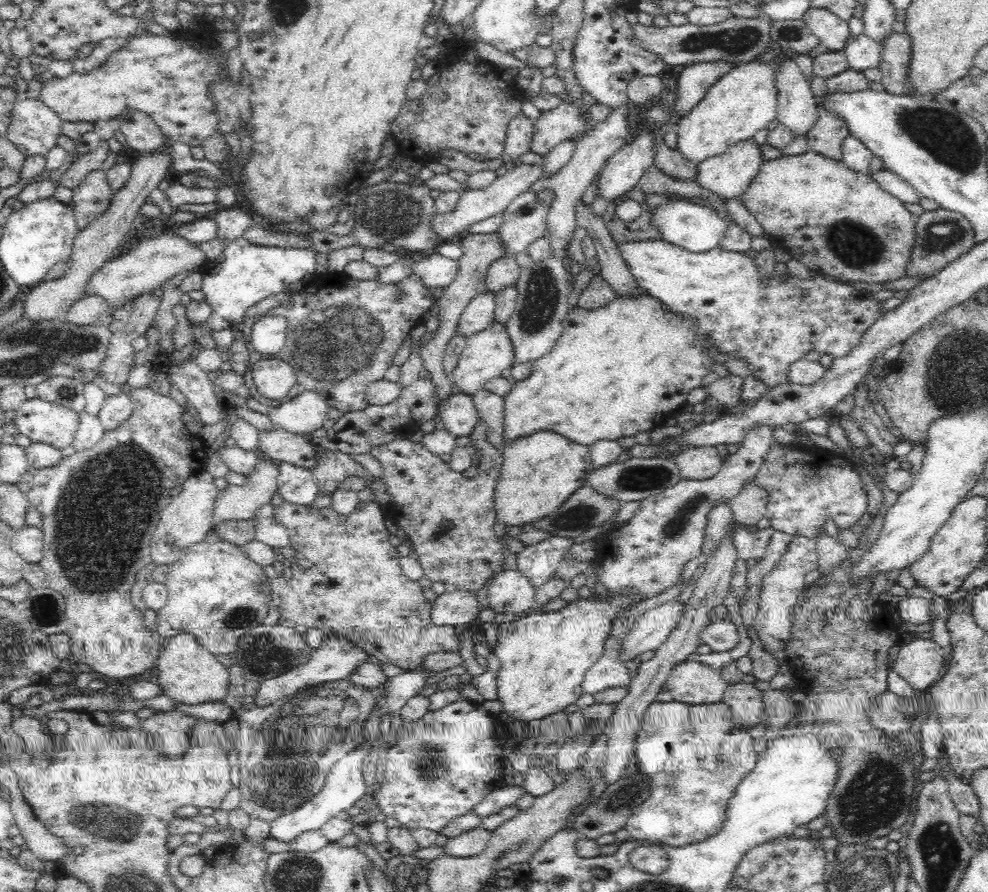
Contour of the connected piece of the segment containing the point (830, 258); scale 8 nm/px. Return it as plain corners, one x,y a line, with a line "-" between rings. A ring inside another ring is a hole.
814,152
765,160
757,176
742,192
740,202
762,226
774,246
785,248
792,260
810,270
835,276
844,282
882,284
906,276
905,264
915,239
912,214
866,172
852,172
841,161

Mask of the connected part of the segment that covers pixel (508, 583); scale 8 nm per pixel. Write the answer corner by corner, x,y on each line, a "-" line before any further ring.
506,569
489,588
489,608
498,614
520,615
536,605
536,587
521,572

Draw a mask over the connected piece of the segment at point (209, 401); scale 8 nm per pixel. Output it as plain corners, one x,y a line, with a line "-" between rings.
196,356
185,360
171,369
172,386
181,390
189,404
197,410
203,425
218,425
224,408
218,402
211,374
198,365

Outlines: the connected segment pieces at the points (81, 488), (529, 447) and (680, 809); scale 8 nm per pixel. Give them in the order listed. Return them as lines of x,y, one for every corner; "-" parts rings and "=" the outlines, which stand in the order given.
140,385
130,389
129,397
133,402
132,414
120,426
116,426
114,430
105,430
104,436
96,446
76,452
69,457
64,457
52,468
44,468
44,470
28,468
26,474
22,476
22,480
17,484
20,490
28,495
31,506
38,510
43,521
43,555
38,563
46,573
46,586
58,591
66,601
65,613
68,621
70,621
70,629
65,634
70,638
71,659
75,664
90,665
93,672
98,672
113,679
126,678
126,676
137,675
147,669
154,668
153,660
158,658
158,654
163,648
165,640
160,637
156,630
146,629
143,626
143,611
132,605
130,590
136,582
138,570
153,562
152,540
162,509
172,498
170,490
175,486
181,486
190,475
202,471
205,468
203,463
207,453
207,447
203,443
199,443
198,436
187,429
187,425
182,419
185,410
170,395
156,393
149,385
=
538,430
516,437
511,443
505,443
502,451
501,471
495,486
495,519
505,525
523,525
555,511
570,494
584,486
588,475
595,469
589,455
589,447
550,430
=
655,701
649,705
648,710
646,710
646,713
644,714
644,721
640,726
636,744
634,744
634,754
632,755
632,758
636,760
636,765
640,766
639,769
646,770
646,772
650,774
650,778
652,778
650,781
650,791
652,791
652,794
650,794
650,798
648,798
646,802
642,802
640,806
637,806
632,810
632,814
627,820
625,828
628,830
631,840
635,840
637,843
679,847
683,844
690,844
692,841
704,840
704,837
712,836
721,827
721,824
725,821
724,809
728,804
728,799
731,797
731,794
734,792
734,789
740,780
743,780
744,776
748,776
748,774
752,772
758,759
758,754
754,751
752,746
753,737
748,733
747,728
732,723
728,719
728,716
728,706
723,702
692,705
676,701

